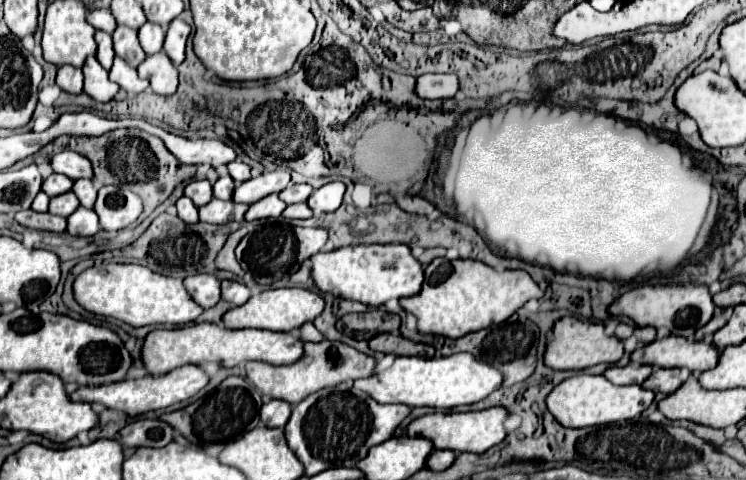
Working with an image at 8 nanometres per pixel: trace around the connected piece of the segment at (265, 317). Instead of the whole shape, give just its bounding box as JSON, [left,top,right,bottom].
[222,289,324,331]

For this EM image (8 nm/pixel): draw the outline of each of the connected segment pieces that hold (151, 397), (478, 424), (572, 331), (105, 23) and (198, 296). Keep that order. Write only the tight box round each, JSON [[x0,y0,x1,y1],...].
[[70,365,208,417],[406,407,506,453],[544,317,624,371],[88,9,116,33],[184,275,220,309]]

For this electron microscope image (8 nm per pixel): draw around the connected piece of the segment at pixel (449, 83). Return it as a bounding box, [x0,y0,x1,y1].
[414,75,458,99]

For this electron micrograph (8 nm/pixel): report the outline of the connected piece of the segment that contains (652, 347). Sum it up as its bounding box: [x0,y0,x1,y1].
[630,337,718,371]

